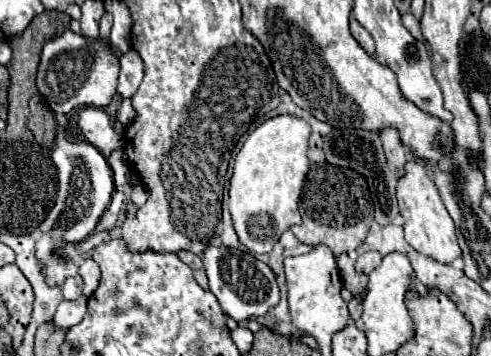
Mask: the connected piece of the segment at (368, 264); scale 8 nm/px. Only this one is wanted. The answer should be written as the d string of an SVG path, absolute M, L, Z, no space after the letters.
M376 251L362 253L362 255L358 257L358 261L356 261L356 271L358 271L358 273L368 275L374 267L378 267L378 263L380 263L380 261L382 261L382 255L380 255L380 253L376 253Z

